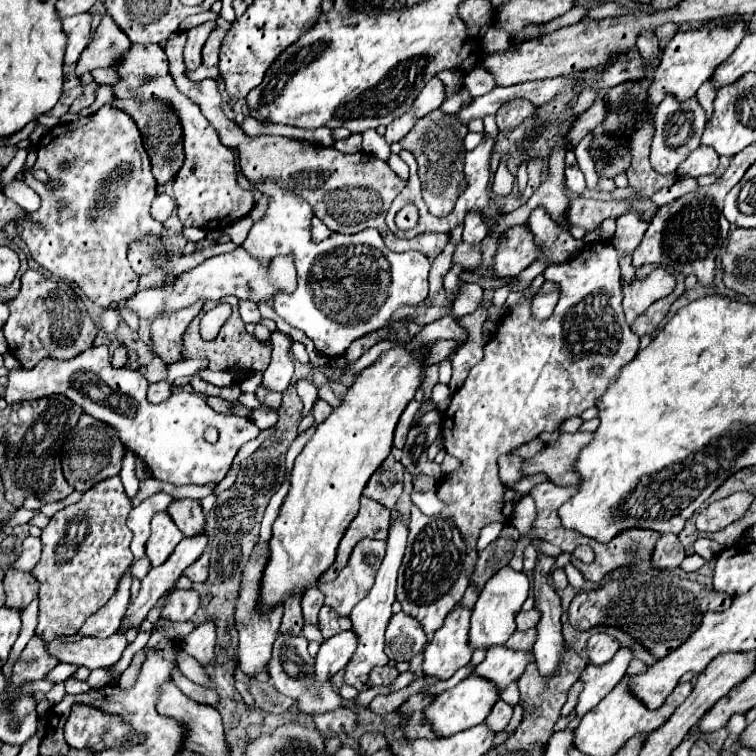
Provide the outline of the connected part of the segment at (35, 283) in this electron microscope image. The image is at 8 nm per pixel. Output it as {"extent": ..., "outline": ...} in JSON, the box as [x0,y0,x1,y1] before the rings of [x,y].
{"extent":[2,269,96,369],"outline":[[[28,269],[22,275],[20,293],[8,303],[10,317],[4,323],[2,331],[8,343],[8,353],[12,353],[24,369],[32,369],[44,357],[54,359],[72,359],[80,351],[92,347],[96,337],[96,325],[88,317],[88,311],[74,291],[74,287],[66,281],[46,279],[40,271]]]}

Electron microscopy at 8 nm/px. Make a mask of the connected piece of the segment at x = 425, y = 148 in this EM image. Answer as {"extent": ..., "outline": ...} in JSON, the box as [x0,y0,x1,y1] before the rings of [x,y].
{"extent":[400,109,468,217],"outline":[[[440,109],[432,115],[420,119],[416,127],[400,141],[400,145],[418,161],[418,175],[422,181],[422,197],[428,205],[430,213],[436,217],[446,217],[452,213],[454,203],[458,199],[458,187],[464,181],[464,137],[468,127],[462,125],[454,115],[444,115]]]}

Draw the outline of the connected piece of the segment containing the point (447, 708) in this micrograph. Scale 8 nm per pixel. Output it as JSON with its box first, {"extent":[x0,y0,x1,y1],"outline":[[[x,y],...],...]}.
{"extent":[424,673,500,737],"outline":[[[474,673],[474,675],[466,677],[466,679],[462,679],[456,687],[452,687],[452,689],[444,691],[442,695],[438,695],[432,701],[432,705],[426,707],[424,713],[426,713],[426,719],[432,723],[438,737],[450,737],[450,735],[460,733],[460,731],[464,731],[464,729],[468,729],[472,725],[482,723],[488,717],[488,713],[492,711],[498,697],[500,697],[500,693],[498,693],[496,683]]]}

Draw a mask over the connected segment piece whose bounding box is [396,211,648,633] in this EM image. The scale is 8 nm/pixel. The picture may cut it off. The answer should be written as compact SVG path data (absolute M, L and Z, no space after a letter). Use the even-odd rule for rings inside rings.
M638 211L624 213L618 217L618 231L610 241L598 241L582 249L571 262L550 265L543 272L544 278L560 284L560 301L558 301L552 317L548 321L536 321L530 315L530 303L520 303L512 309L504 321L498 323L494 341L486 343L484 359L472 367L470 375L462 383L462 387L454 393L450 407L442 419L442 437L444 449L448 455L454 455L462 461L462 467L450 475L444 475L438 485L438 499L448 507L440 513L440 517L426 517L420 509L412 509L410 517L410 535L408 535L408 551L404 555L400 567L400 579L396 589L396 599L402 603L402 611L420 621L426 633L434 633L440 629L446 613L464 597L464 591L470 583L470 575L474 571L478 551L476 539L480 529L488 523L500 521L508 523L512 519L514 507L524 497L522 493L506 487L498 477L498 457L502 453L512 453L520 445L536 439L544 431L560 431L560 425L570 417L580 417L588 407L594 407L598 399L606 393L606 389L616 383L620 369L630 363L640 345L640 337L630 331L624 321L622 311L622 279L620 279L620 257L632 255L636 247L642 243L646 233L646 219ZM600 365L602 375L592 375L590 369Z

